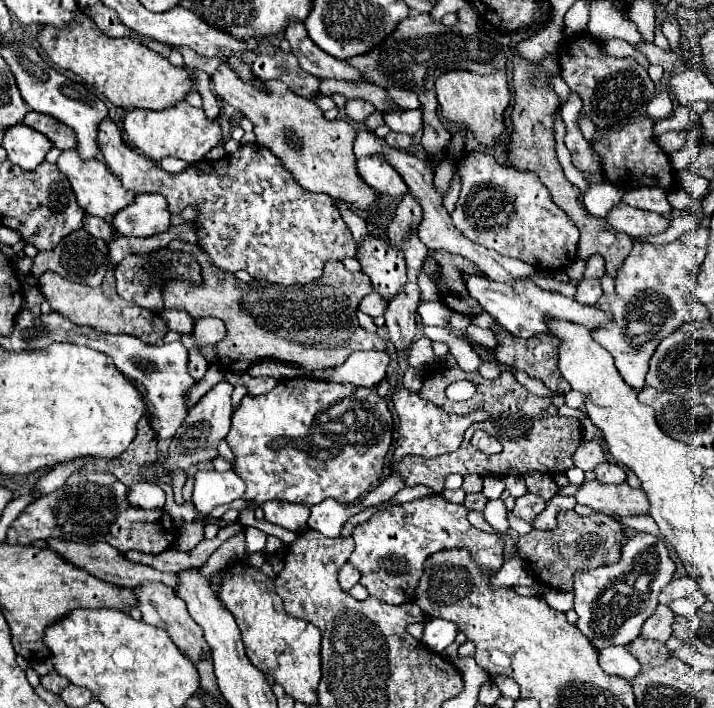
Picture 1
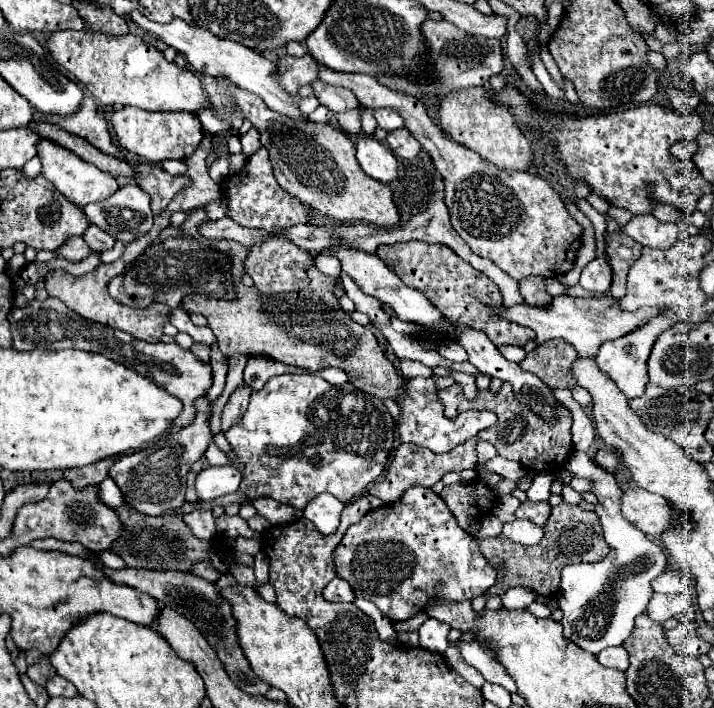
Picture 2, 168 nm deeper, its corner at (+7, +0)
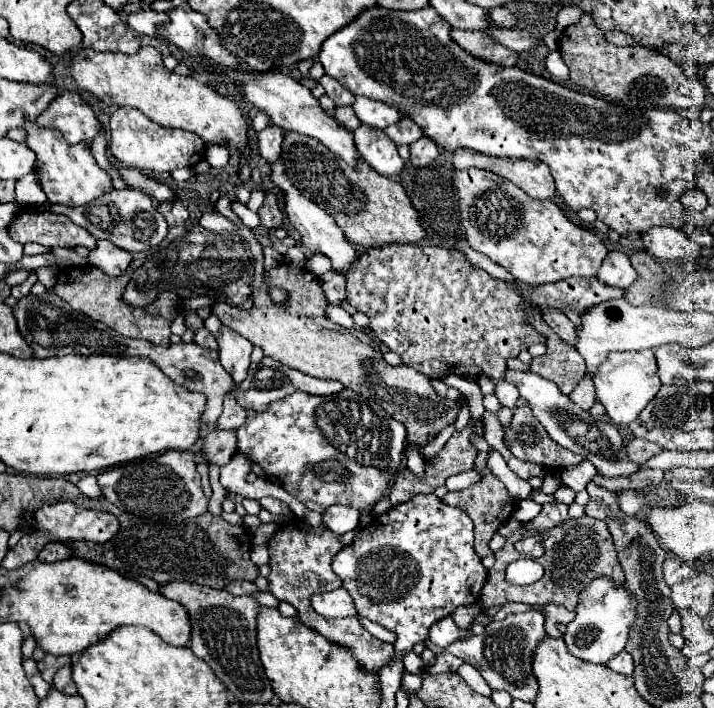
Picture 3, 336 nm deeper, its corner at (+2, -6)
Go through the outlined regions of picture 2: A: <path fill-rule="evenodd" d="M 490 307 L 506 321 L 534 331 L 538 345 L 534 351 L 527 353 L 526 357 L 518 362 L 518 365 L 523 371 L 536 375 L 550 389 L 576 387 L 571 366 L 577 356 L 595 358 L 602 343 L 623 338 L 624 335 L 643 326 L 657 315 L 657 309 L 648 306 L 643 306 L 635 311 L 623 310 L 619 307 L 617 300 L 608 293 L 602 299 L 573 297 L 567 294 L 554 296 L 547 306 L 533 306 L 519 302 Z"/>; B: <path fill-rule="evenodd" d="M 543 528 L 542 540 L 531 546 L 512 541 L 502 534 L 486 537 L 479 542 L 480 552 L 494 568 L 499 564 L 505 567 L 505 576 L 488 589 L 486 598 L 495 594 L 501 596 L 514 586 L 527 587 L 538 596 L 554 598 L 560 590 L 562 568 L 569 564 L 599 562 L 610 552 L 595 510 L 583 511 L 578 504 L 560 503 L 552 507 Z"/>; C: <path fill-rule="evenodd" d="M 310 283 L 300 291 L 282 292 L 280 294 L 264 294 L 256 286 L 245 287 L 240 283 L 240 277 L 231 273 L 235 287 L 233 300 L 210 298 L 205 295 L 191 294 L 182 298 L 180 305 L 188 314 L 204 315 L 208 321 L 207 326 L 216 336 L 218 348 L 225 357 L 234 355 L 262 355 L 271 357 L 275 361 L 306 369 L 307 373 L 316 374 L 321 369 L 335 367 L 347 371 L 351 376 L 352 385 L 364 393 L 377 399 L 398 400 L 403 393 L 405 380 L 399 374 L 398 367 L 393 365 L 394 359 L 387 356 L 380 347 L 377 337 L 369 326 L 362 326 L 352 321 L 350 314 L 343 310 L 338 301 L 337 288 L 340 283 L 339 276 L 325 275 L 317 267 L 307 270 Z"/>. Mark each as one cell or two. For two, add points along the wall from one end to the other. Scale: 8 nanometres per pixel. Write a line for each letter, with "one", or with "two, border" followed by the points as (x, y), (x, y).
A: two, border (538, 344), (552, 338), (563, 338), (571, 344), (577, 355)
B: one
C: one

